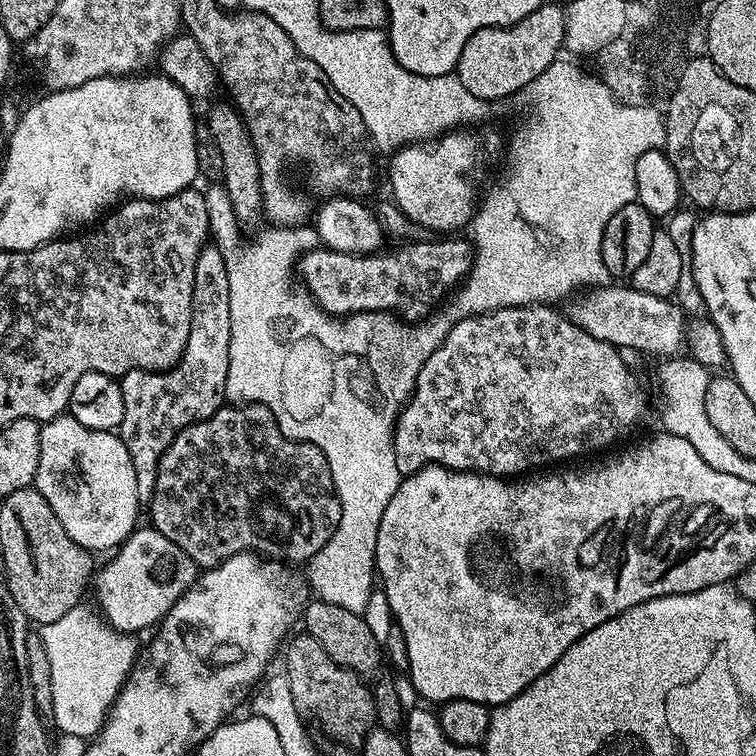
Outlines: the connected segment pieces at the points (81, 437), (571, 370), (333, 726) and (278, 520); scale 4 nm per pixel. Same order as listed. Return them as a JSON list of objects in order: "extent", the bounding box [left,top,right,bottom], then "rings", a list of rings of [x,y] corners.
[{"extent":[34,414,142,554],"rings":[[[71,414],[40,424],[34,487],[62,522],[62,530],[93,554],[119,549],[137,527],[136,515],[142,512],[142,489],[134,478],[130,452],[119,435],[115,431],[90,430]]]},{"extent":[392,304,644,478],"rings":[[[527,304],[521,308],[500,308],[484,316],[466,316],[457,320],[446,334],[442,346],[426,358],[422,370],[416,379],[416,388],[408,398],[408,403],[396,419],[396,433],[392,435],[392,449],[396,455],[396,465],[401,474],[411,474],[422,470],[427,464],[441,464],[443,468],[455,468],[457,472],[482,472],[486,476],[516,478],[545,466],[556,466],[568,462],[571,456],[580,456],[583,452],[596,452],[599,448],[608,448],[615,440],[620,440],[644,416],[644,392],[636,381],[634,373],[623,360],[621,349],[615,344],[594,338],[575,324],[572,317],[560,312],[556,306],[546,304]]]},{"extent":[282,635,377,745],"rings":[[[293,635],[282,652],[283,671],[290,682],[290,694],[294,694],[294,706],[300,713],[309,717],[312,715],[320,723],[321,730],[328,735],[329,741],[359,745],[377,723],[376,700],[371,690],[360,681],[363,679],[357,673],[334,662],[334,658],[330,658],[330,654],[318,646],[313,636],[299,635]]]},{"extent":[146,404,340,570],"rings":[[[237,404],[235,406],[221,406],[215,414],[205,420],[197,420],[196,423],[186,426],[170,442],[170,446],[160,456],[158,462],[158,474],[154,486],[150,489],[152,501],[147,501],[146,512],[152,515],[150,520],[151,527],[157,528],[174,546],[181,548],[197,565],[200,570],[206,568],[216,568],[226,558],[230,558],[239,552],[254,552],[265,558],[287,562],[289,565],[303,565],[312,560],[326,542],[334,534],[334,530],[340,521],[340,499],[334,486],[334,478],[330,474],[330,466],[318,450],[318,446],[307,444],[301,440],[291,440],[282,434],[274,414],[264,404]]]}]

